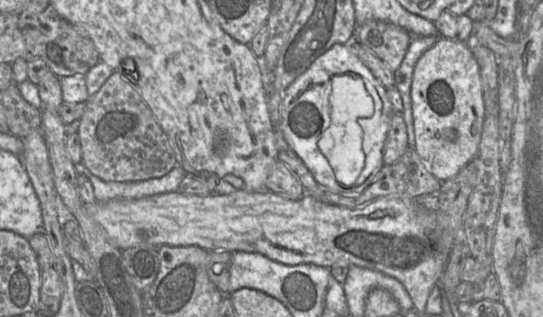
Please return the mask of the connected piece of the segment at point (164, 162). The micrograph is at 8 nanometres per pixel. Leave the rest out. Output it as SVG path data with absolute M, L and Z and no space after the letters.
M113 72L100 90L89 97L80 118L78 134L82 147L83 165L103 181L131 182L159 178L177 165L170 141L151 109L144 102L139 91L118 72Z

